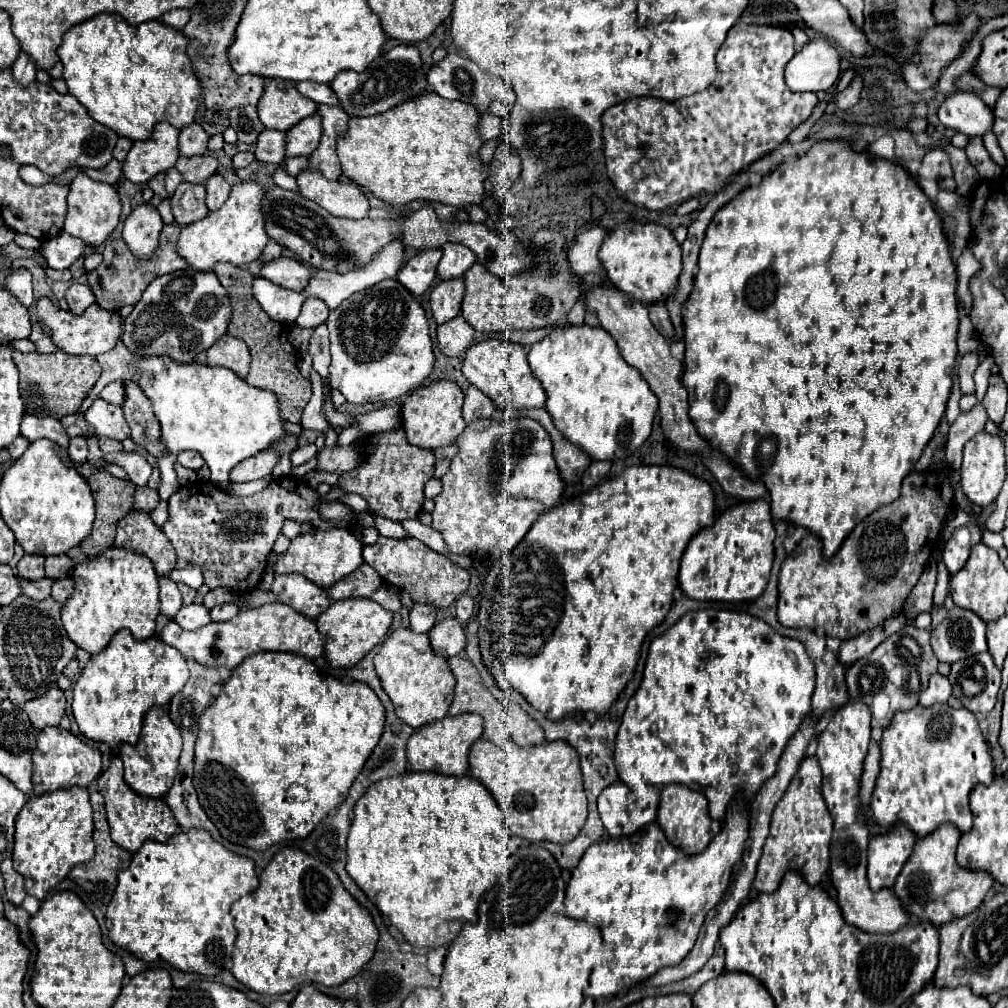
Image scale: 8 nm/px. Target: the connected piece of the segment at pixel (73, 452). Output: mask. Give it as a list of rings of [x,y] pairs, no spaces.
[[[71,438],[69,442],[69,456],[73,462],[85,462],[87,460],[87,454],[89,454],[89,448],[87,448],[87,442],[85,438]]]

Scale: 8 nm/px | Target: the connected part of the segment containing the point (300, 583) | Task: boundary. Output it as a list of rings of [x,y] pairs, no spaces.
[[[299,574],[275,576],[273,592],[283,604],[309,618],[317,618],[331,604],[323,588],[317,588],[313,582],[307,582],[307,578]]]

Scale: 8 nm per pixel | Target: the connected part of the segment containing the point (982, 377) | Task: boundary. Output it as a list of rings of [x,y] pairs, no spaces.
[[[989,354],[989,356],[985,358],[985,362],[975,370],[975,384],[977,384],[975,396],[977,396],[977,404],[983,402],[983,396],[985,396],[985,390],[987,390],[987,380],[989,380],[989,376],[991,376],[991,372],[989,372],[991,364],[993,364],[993,356]]]

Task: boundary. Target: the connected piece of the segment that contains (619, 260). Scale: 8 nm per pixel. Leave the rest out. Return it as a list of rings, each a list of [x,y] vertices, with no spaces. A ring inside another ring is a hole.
[[[623,222],[607,232],[603,248],[599,248],[599,260],[607,270],[607,278],[615,282],[619,290],[651,304],[667,300],[667,296],[675,290],[677,276],[681,272],[681,246],[677,244],[673,232],[661,224]]]

